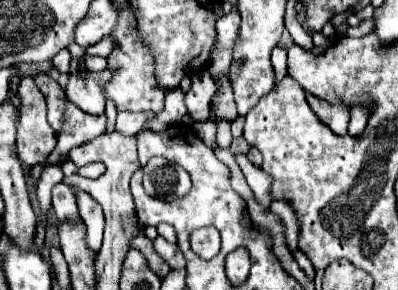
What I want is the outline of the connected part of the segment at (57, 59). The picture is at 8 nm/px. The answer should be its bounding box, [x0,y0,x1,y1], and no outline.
[53,49,71,73]

